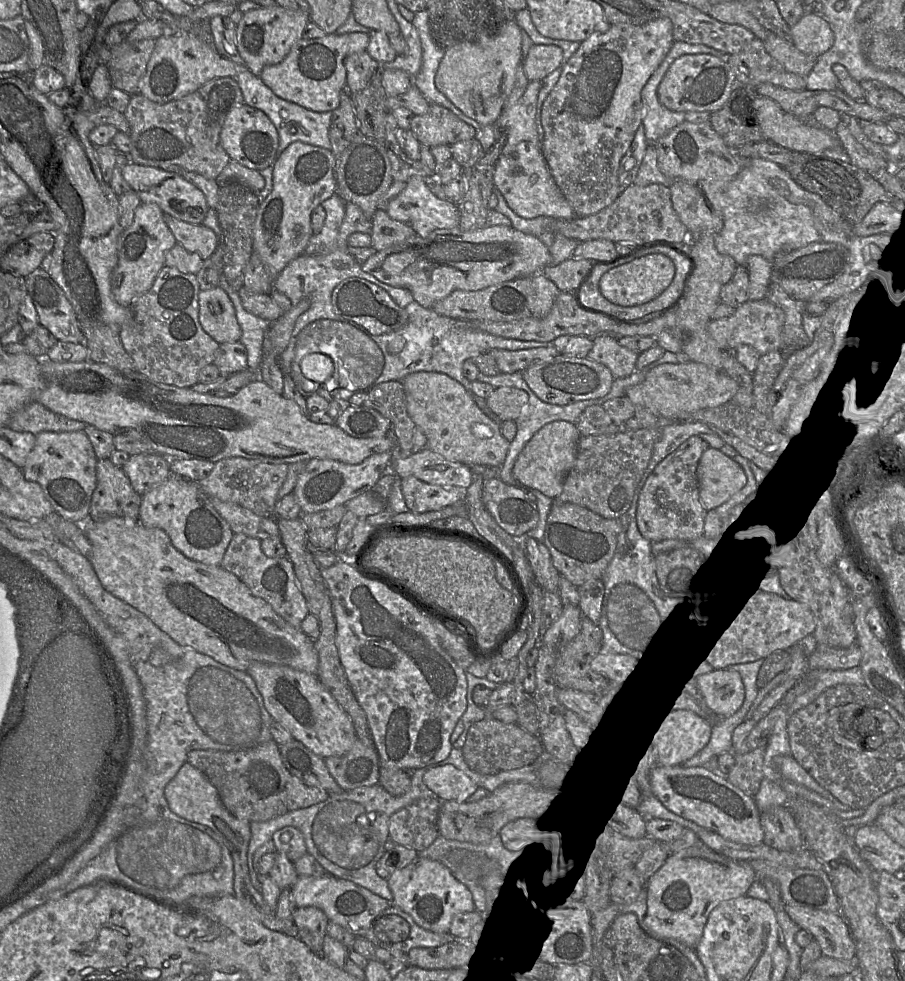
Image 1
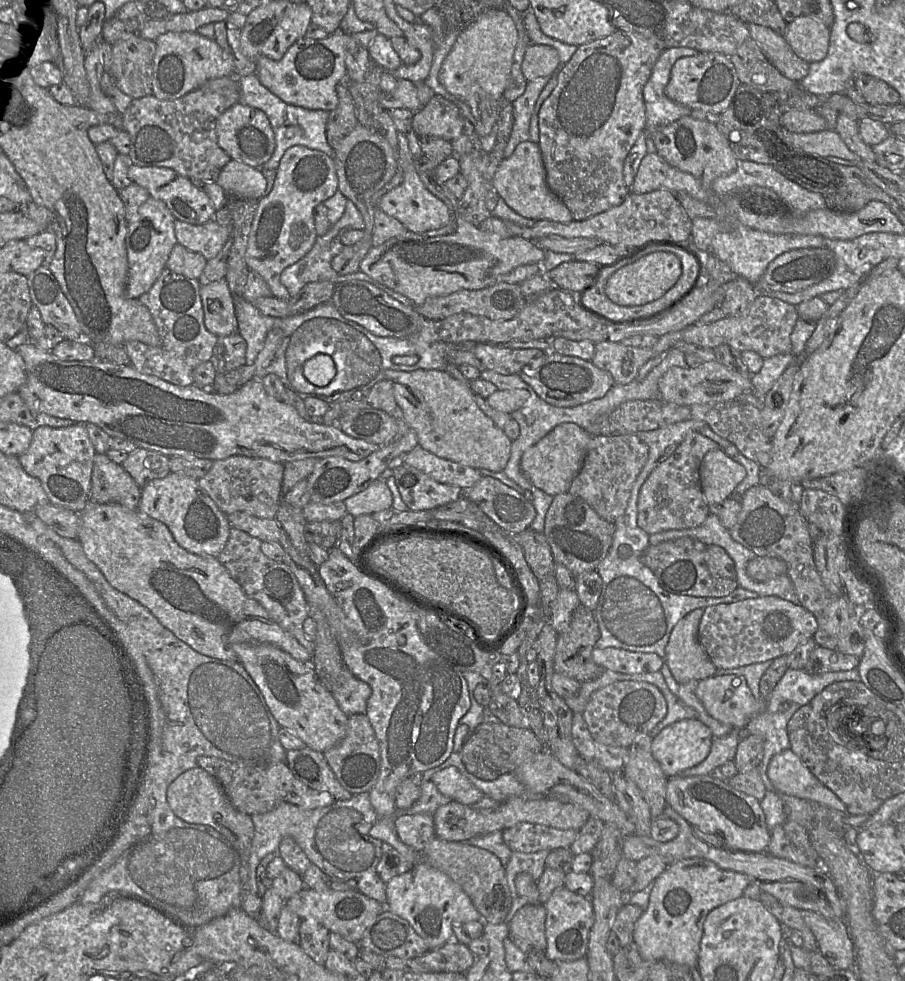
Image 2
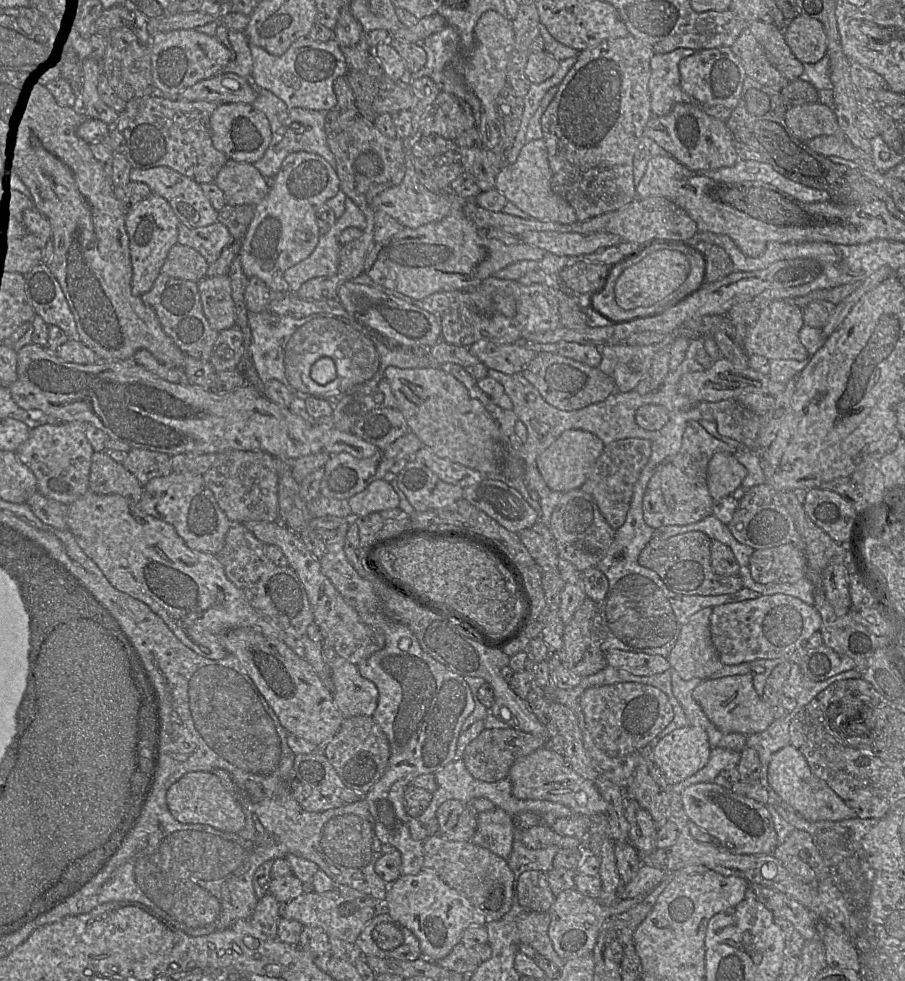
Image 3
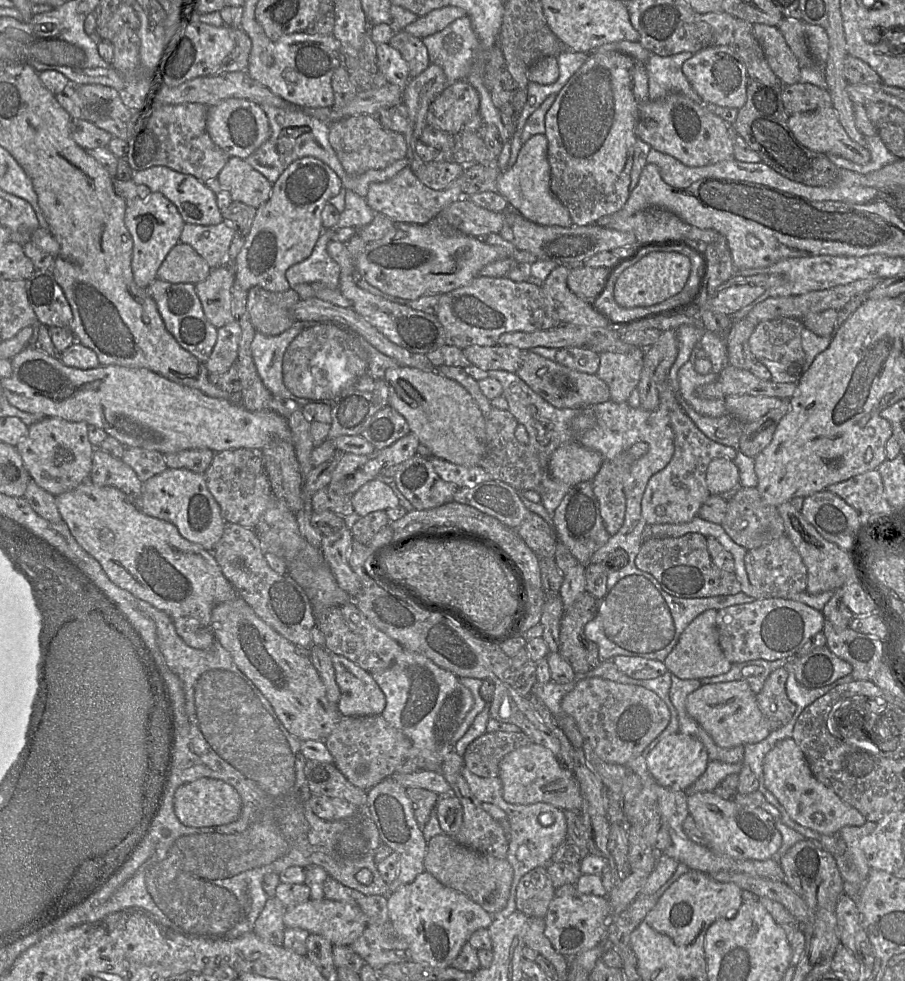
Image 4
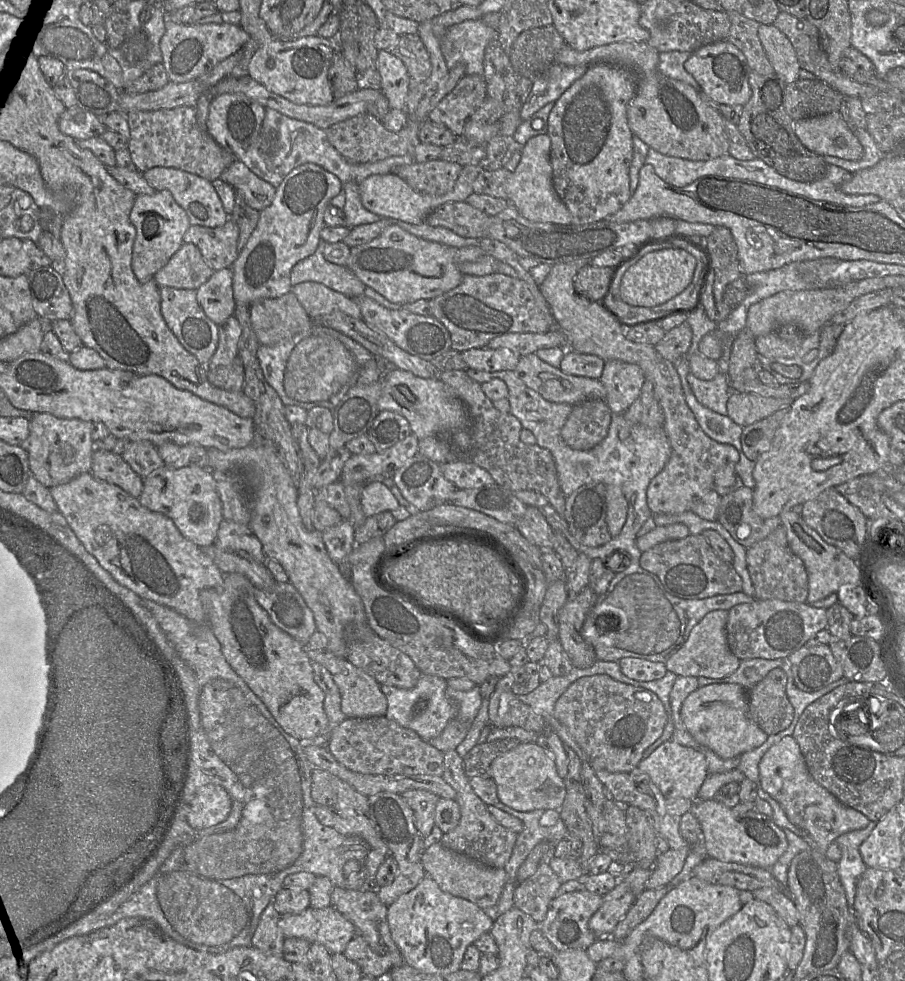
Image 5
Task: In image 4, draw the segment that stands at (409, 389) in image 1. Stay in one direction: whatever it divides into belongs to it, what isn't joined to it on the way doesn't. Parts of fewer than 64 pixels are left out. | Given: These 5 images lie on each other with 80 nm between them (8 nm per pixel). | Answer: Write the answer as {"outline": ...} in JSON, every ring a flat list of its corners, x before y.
{"outline":[[407,366,388,368,384,379,389,385,389,406,403,415,410,431,430,449,433,456,462,466,479,466,485,454,485,420,477,403,463,386,437,371,427,372]]}

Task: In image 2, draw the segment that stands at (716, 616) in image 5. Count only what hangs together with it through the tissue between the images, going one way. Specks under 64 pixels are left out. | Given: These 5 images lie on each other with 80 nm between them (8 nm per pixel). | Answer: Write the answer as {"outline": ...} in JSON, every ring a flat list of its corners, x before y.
{"outline":[[698,608,681,618,672,629,665,649,664,662,680,684,714,676,717,670,698,640,703,613,704,608]]}

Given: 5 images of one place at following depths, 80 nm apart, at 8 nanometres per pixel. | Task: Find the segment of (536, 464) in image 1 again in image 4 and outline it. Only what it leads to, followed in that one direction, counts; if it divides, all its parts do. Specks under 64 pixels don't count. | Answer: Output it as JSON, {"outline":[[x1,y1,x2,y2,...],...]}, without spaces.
{"outline":[[572,441,559,446,551,454,548,472,554,480,572,487,592,481,603,461,599,452]]}

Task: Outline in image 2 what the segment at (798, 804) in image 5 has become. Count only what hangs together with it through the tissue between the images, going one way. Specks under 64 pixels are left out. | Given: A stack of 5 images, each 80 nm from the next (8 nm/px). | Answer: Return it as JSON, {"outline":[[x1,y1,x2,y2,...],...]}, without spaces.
{"outline":[[790,748,771,758,767,775,772,785,782,793,847,812,845,804,811,773]]}

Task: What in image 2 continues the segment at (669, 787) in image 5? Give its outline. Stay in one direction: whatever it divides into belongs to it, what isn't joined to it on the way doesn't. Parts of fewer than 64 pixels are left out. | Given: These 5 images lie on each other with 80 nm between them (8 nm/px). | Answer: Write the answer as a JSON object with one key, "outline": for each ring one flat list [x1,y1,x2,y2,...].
{"outline":[[697,718,684,719,665,727,651,742,651,752,663,773,676,777,701,763,712,745,711,730]]}

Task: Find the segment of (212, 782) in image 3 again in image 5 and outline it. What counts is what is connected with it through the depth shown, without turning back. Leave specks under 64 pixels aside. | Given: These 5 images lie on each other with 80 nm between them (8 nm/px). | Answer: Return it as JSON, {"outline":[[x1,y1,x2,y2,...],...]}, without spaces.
{"outline":[[216,784,200,787,189,803,188,824,195,829,215,826,227,819,232,799,228,792]]}

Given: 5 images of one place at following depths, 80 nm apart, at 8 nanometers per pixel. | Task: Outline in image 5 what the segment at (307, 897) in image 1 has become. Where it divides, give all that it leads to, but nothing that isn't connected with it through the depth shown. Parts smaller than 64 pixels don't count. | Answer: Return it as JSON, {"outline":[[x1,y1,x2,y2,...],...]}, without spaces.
{"outline":[[332,906,322,909,308,907,300,914,281,915,278,925,285,938,297,937,306,939,310,944,320,943,331,954,343,953,347,944,357,934,355,925]]}

